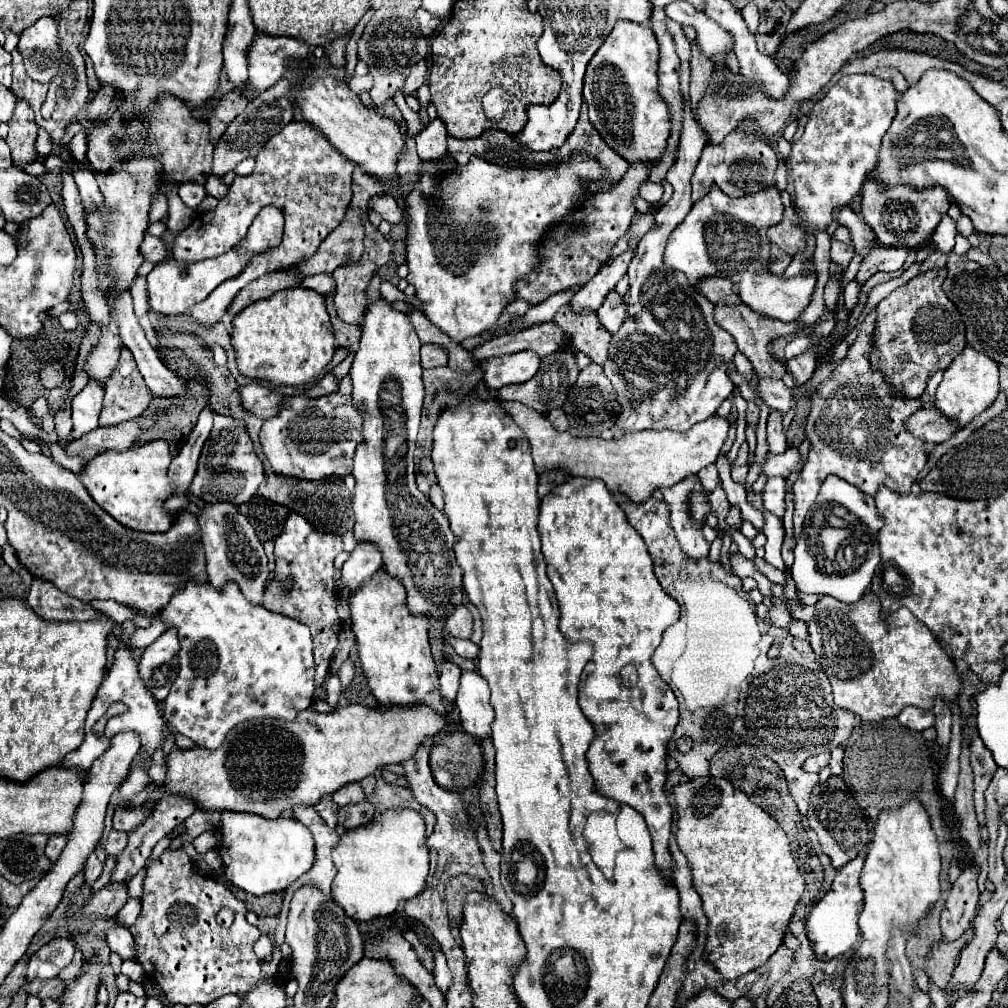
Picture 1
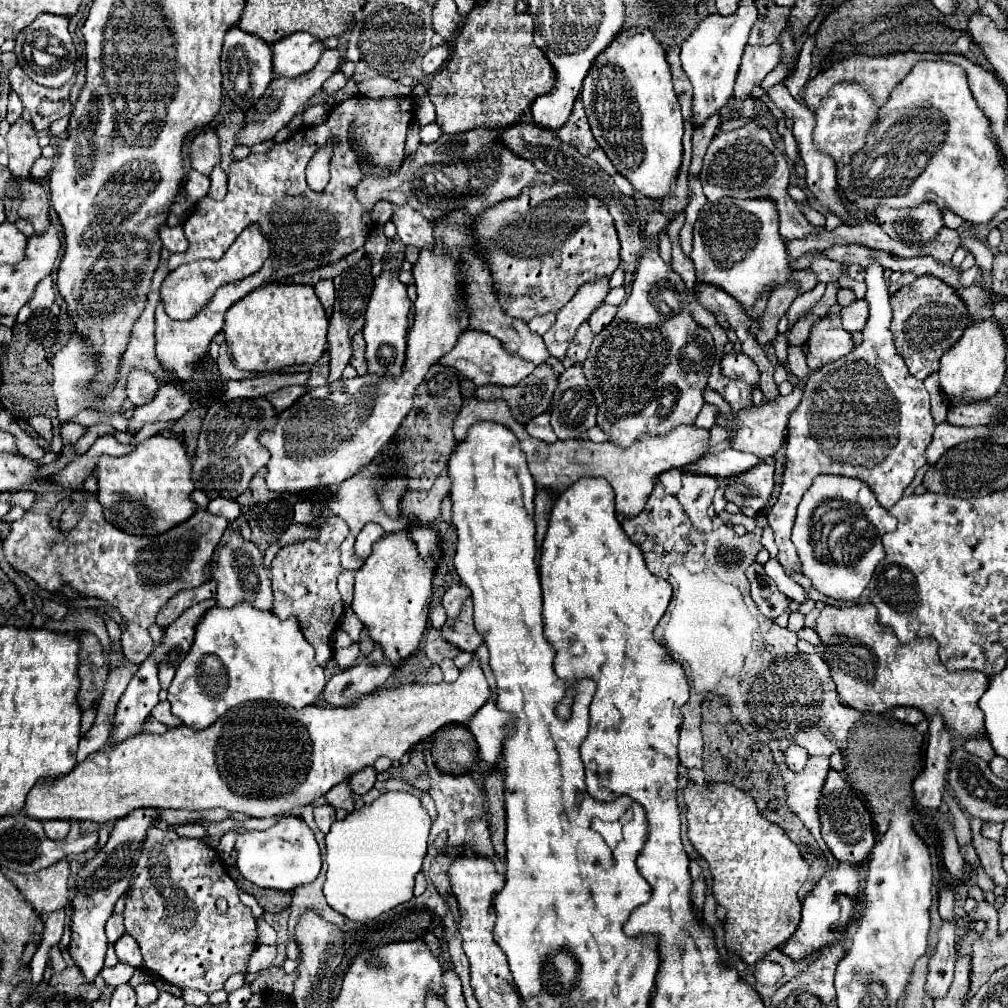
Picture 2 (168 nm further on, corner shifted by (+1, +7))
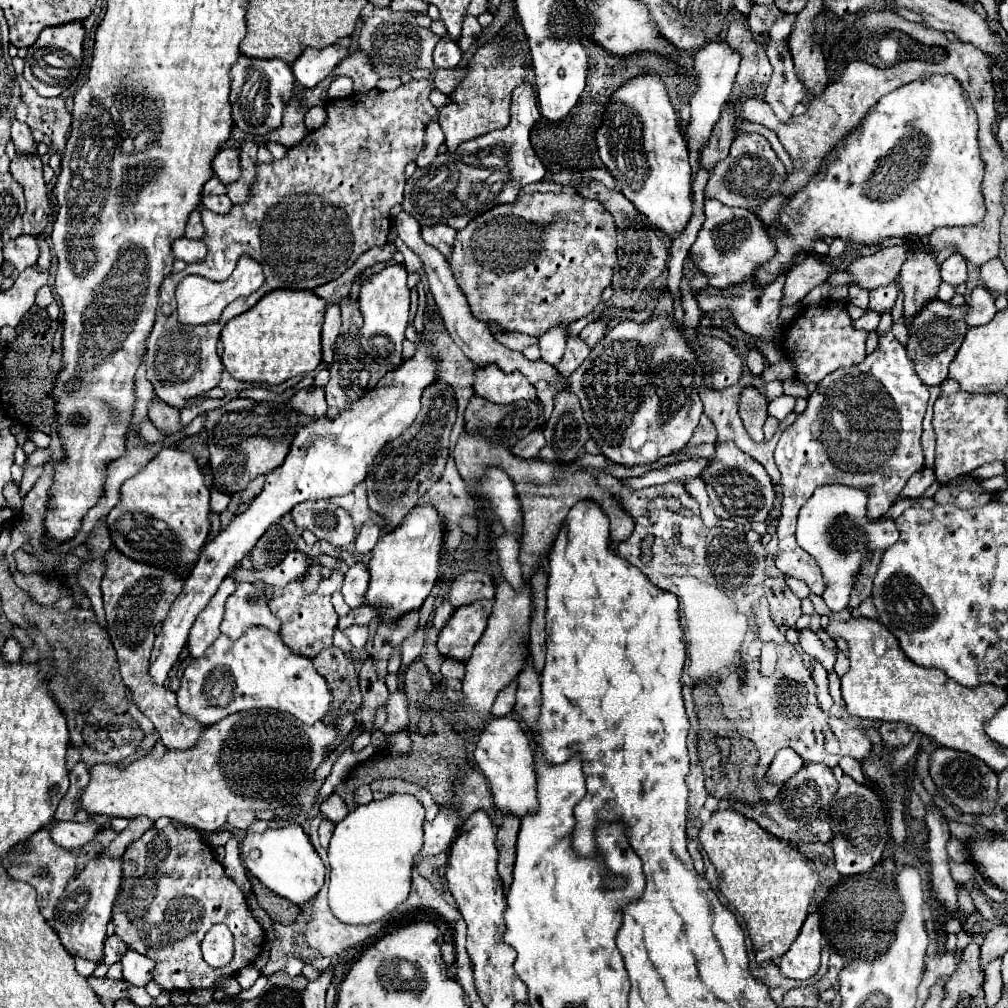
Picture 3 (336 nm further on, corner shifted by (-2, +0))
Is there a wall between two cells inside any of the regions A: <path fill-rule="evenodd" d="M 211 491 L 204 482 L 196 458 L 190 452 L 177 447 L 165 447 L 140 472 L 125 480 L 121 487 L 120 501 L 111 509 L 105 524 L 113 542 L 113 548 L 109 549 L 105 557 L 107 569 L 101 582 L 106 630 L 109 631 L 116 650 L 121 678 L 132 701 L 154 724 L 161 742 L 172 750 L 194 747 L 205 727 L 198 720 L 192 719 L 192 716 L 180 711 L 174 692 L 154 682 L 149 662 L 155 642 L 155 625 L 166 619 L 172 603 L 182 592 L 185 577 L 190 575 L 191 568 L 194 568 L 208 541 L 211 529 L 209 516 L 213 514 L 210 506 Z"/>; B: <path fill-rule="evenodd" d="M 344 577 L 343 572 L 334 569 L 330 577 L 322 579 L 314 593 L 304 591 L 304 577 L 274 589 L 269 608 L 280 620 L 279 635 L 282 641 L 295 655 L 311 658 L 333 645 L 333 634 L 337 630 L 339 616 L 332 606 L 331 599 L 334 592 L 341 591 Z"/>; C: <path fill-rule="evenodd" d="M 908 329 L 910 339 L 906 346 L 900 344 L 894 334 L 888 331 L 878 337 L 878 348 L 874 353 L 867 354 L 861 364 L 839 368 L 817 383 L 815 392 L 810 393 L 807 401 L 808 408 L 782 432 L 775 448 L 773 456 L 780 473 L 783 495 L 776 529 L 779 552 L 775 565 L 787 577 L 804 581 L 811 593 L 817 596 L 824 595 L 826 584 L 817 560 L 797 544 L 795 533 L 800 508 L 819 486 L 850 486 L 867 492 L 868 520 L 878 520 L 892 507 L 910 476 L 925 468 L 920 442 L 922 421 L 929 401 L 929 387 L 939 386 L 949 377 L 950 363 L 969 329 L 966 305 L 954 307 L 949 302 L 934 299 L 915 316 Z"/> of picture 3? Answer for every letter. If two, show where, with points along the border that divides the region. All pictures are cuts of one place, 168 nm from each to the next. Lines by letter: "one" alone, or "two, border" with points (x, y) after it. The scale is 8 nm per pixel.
A: two, border (113, 548), (136, 561), (142, 561), (150, 565), (165, 566), (174, 574), (184, 578)
B: one
C: two, border (905, 346), (915, 373), (925, 385), (929, 386)

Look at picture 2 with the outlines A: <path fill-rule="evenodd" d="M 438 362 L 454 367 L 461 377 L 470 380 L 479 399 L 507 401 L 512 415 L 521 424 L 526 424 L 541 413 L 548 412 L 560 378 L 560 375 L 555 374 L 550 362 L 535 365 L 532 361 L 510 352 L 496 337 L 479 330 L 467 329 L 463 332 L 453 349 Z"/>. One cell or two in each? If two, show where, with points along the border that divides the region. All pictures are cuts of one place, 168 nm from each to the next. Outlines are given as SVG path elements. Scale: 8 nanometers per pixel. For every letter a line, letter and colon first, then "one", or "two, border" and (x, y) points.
A: two, border (536, 365), (527, 376), (516, 384), (501, 385), (490, 383), (475, 387)

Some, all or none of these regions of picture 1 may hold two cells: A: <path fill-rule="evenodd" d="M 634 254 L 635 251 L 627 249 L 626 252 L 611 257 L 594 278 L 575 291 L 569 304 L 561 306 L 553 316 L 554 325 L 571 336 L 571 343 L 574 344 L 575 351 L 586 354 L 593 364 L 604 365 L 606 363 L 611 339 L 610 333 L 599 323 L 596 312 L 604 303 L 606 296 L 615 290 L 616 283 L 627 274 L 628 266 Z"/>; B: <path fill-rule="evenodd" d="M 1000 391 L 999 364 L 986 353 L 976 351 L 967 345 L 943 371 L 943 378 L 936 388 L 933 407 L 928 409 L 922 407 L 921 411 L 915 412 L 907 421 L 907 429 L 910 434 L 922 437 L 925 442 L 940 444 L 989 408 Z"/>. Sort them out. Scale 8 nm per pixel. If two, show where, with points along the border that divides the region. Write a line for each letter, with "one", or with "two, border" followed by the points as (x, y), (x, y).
A: two, border (569, 304), (576, 313), (582, 313), (585, 310), (595, 313)
B: two, border (933, 407), (942, 414), (955, 419), (963, 426)

